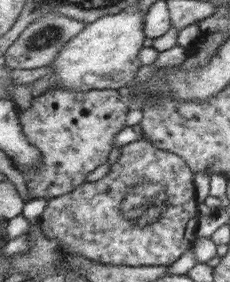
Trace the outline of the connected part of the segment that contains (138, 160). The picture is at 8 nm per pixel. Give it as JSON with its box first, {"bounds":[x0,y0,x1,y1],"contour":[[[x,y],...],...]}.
{"bounds":[38,138,198,266],"contour":[[[140,138],[130,144],[126,144],[121,148],[118,160],[110,166],[109,173],[96,182],[86,182],[78,187],[72,193],[62,195],[60,197],[52,197],[48,208],[42,213],[38,224],[42,228],[42,232],[46,238],[59,242],[61,249],[72,253],[73,255],[82,255],[92,258],[93,260],[114,265],[124,266],[166,266],[172,264],[188,246],[194,242],[194,234],[198,226],[198,216],[196,216],[196,200],[194,200],[194,186],[190,180],[190,170],[186,166],[184,160],[180,160],[177,154],[171,151],[158,150],[145,138]]]}

